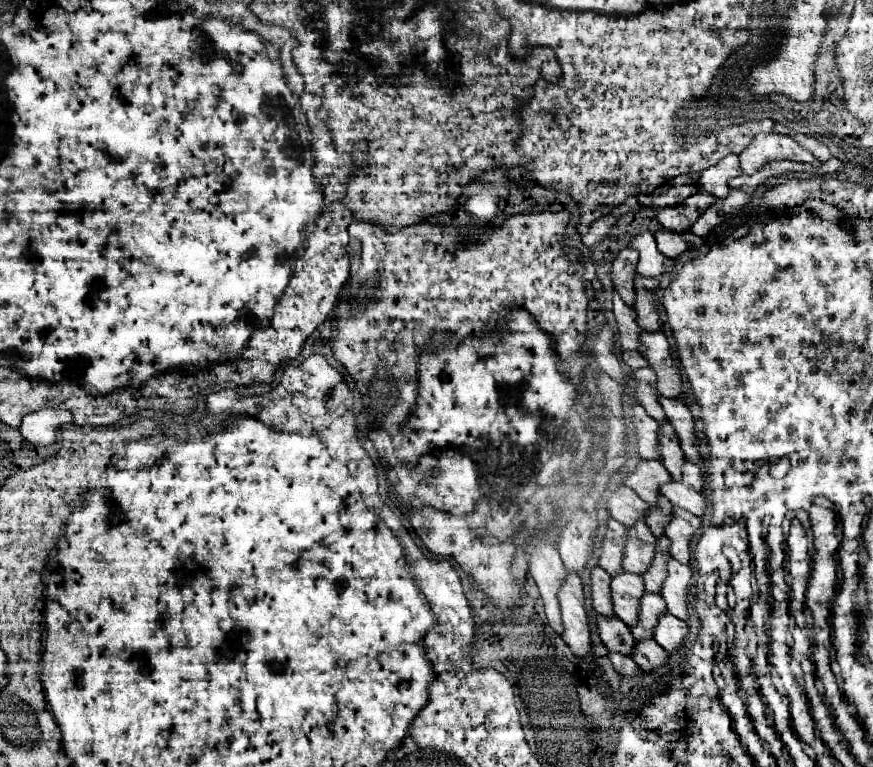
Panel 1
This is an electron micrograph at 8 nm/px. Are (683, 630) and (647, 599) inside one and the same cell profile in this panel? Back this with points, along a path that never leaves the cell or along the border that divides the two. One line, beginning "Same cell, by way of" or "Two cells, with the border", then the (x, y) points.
Two cells, with the border (653, 639), (653, 629), (656, 629), (658, 618), (661, 617), (663, 613), (668, 613)

